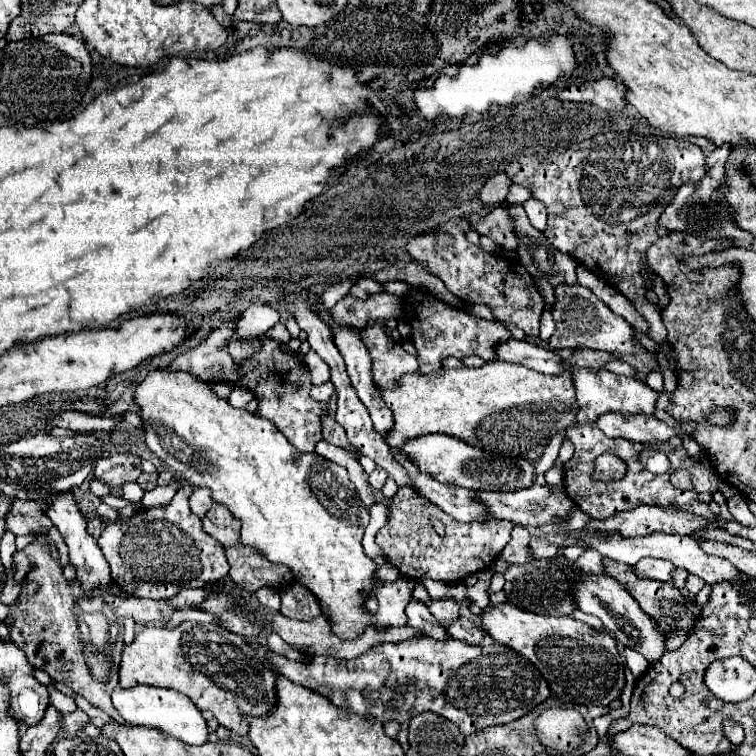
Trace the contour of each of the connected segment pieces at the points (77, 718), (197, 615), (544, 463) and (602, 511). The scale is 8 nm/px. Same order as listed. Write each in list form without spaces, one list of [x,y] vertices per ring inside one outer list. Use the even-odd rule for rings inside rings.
[[[77,709],[75,713],[63,715],[63,727],[65,727],[65,731],[67,731],[67,733],[71,733],[71,735],[81,733],[89,723],[91,723],[91,721],[89,721],[89,717],[87,717],[83,711],[79,711],[79,709]]]
[[[179,611],[179,613],[175,613],[175,615],[169,619],[167,627],[171,627],[171,629],[173,629],[173,627],[177,627],[177,625],[179,625],[179,623],[183,623],[183,621],[193,621],[196,623],[219,623],[218,617],[208,612]]]
[[[567,428],[557,431],[557,433],[551,438],[551,441],[547,445],[547,449],[545,449],[541,459],[533,463],[535,467],[535,476],[538,474],[544,474],[554,466],[560,446],[566,437],[566,430]]]
[[[579,425],[577,427],[577,441],[573,441],[575,445],[575,455],[569,463],[563,465],[565,477],[563,477],[563,487],[565,493],[575,499],[577,507],[583,509],[585,513],[589,513],[593,519],[609,519],[619,511],[631,511],[639,505],[665,505],[665,507],[677,507],[683,511],[691,511],[695,515],[701,515],[705,519],[713,519],[715,515],[711,513],[709,505],[697,501],[697,493],[699,491],[709,491],[709,489],[717,489],[717,485],[721,485],[719,475],[715,475],[715,469],[711,465],[703,465],[693,461],[689,455],[685,455],[685,459],[679,463],[681,467],[685,467],[691,473],[691,483],[693,483],[693,491],[681,491],[677,489],[669,475],[653,475],[649,471],[643,469],[643,465],[639,463],[639,453],[647,447],[645,443],[627,443],[627,441],[611,441],[603,435],[603,431],[599,431],[597,427],[591,425]],[[603,453],[613,453],[617,457],[623,459],[627,471],[621,479],[615,481],[599,481],[593,477],[595,471],[595,459]]]

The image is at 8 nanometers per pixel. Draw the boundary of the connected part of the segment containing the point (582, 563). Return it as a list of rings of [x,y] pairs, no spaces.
[[[587,549],[575,563],[581,571],[585,573],[603,573],[603,563],[601,563],[601,555],[595,549]]]

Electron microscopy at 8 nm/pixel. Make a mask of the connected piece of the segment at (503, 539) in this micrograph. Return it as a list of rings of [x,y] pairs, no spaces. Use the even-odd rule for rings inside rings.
[[[409,485],[399,487],[399,491],[389,499],[391,519],[377,533],[377,545],[383,549],[385,559],[401,571],[407,579],[435,579],[443,583],[463,581],[465,577],[489,569],[491,563],[499,557],[503,547],[509,541],[511,529],[515,527],[505,519],[483,519],[471,523],[459,523],[447,513],[439,511],[431,501],[421,497]],[[439,523],[443,531],[439,531]]]

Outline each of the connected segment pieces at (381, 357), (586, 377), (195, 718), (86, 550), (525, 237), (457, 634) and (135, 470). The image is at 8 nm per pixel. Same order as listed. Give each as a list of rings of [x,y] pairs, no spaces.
[[[379,323],[365,327],[361,331],[361,337],[363,337],[363,341],[365,341],[365,345],[367,345],[369,353],[371,353],[371,359],[373,359],[373,381],[375,381],[375,385],[379,385],[379,387],[395,387],[395,383],[403,375],[417,371],[417,367],[419,367],[417,359],[413,355],[405,353],[405,349],[401,347],[401,343],[391,341],[389,333],[383,327],[379,327]]]
[[[573,369],[573,381],[575,381],[575,391],[577,391],[577,401],[579,401],[579,413],[577,413],[577,423],[593,423],[599,415],[605,413],[623,413],[623,415],[653,415],[655,413],[655,403],[659,397],[659,391],[653,391],[647,387],[643,381],[625,377],[625,375],[615,375],[607,369],[593,371],[593,369]]]
[[[139,685],[131,689],[115,689],[113,695],[113,705],[119,711],[119,715],[129,723],[129,725],[143,725],[157,729],[163,735],[169,735],[181,740],[188,745],[203,745],[207,741],[207,722],[199,709],[179,691],[173,689],[159,689],[151,685]]]
[[[65,491],[65,493],[59,493],[59,495],[53,493],[49,509],[47,509],[47,517],[61,531],[61,535],[63,535],[67,547],[69,547],[69,559],[77,567],[77,577],[83,583],[83,587],[93,589],[93,587],[101,585],[101,589],[107,589],[111,585],[111,575],[109,575],[107,561],[105,561],[99,545],[95,543],[95,537],[87,533],[87,521],[85,521],[85,517],[83,517],[77,501],[75,501],[75,495],[71,491]]]
[[[505,201],[505,203],[499,203],[499,207],[507,209],[509,215],[511,215],[511,219],[513,219],[515,235],[517,235],[517,239],[519,239],[519,247],[515,249],[515,257],[523,263],[523,267],[527,267],[527,271],[529,271],[535,279],[547,279],[553,287],[557,287],[557,285],[561,285],[561,283],[569,283],[569,285],[571,285],[571,283],[577,281],[577,277],[575,277],[575,267],[577,267],[577,265],[575,265],[575,259],[573,259],[571,255],[567,255],[567,253],[557,251],[557,249],[551,245],[551,241],[549,241],[541,231],[537,231],[537,229],[529,223],[529,217],[527,217],[523,205],[513,205],[513,203]]]
[[[463,617],[453,621],[447,627],[447,631],[453,639],[459,639],[459,641],[465,641],[471,645],[479,645],[479,641],[483,641],[483,635],[485,635],[481,627],[477,627],[473,622]]]
[[[115,453],[103,459],[103,473],[95,473],[95,477],[111,487],[121,487],[129,481],[137,481],[141,473],[141,459],[137,455]]]

